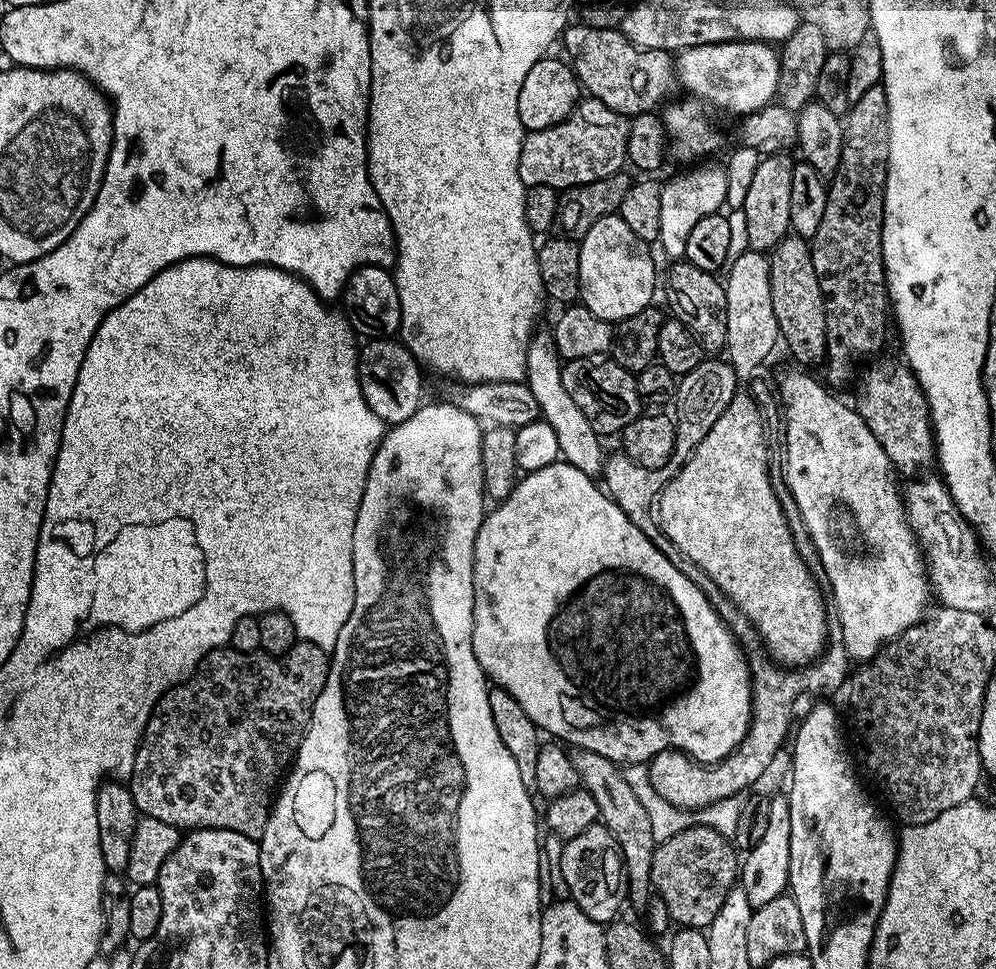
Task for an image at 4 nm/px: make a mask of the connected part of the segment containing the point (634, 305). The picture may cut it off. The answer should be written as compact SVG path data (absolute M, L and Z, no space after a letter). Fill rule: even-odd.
M619 214L598 218L579 246L580 300L598 318L619 322L653 303L652 295L658 292L658 272L656 276L649 241L638 238Z

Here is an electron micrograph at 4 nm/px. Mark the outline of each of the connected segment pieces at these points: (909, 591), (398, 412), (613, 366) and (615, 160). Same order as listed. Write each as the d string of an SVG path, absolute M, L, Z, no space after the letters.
M792 366L780 376L778 403L783 417L785 482L797 503L800 524L808 531L820 568L828 579L836 603L834 616L842 626L842 642L853 661L867 662L888 641L924 619L928 596L930 600L926 561L904 514L902 492L898 484L896 488L894 469L886 458L886 450L870 434L870 426L866 426L851 403L843 404L835 391L804 372L807 371Z
M372 338L358 352L362 398L374 414L391 426L406 422L422 406L420 400L420 372L422 365L410 349L396 338Z
M593 358L591 360L570 360L562 367L562 383L570 398L574 398L578 410L590 418L590 426L601 434L619 434L630 422L641 415L642 401L636 389L636 377L627 372L612 358Z
M591 98L581 99L572 115L567 116L562 122L525 135L518 158L518 178L522 178L525 188L550 186L557 190L567 190L576 188L580 184L598 182L598 178L613 176L615 172L625 167L628 158L629 123L629 117L610 110L610 106L606 106L602 101Z

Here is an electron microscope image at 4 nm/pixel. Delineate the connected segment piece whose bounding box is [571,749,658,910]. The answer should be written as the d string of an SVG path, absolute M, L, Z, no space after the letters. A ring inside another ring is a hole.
M584 749L573 751L571 755L575 769L580 774L582 787L592 795L594 802L598 802L599 823L610 830L614 842L620 848L620 859L624 862L627 903L640 910L647 909L648 899L654 895L650 866L654 866L654 850L658 843L654 838L654 830L650 830L650 818L646 815L642 802L638 802L638 794L630 790L630 782L626 782L619 765L604 755Z

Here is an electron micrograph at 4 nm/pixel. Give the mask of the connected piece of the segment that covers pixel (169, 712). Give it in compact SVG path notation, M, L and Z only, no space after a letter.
M300 640L290 651L281 656L272 656L269 652L262 651L234 652L223 647L216 648L206 658L202 658L200 665L193 670L187 680L183 680L181 684L164 693L164 696L154 706L152 716L144 727L144 736L140 739L140 748L136 752L134 770L130 777L130 787L137 813L140 816L158 818L158 822L166 822L181 830L221 828L222 830L234 830L238 834L246 834L250 839L259 841L260 836L266 830L268 813L272 811L274 793L277 791L286 769L293 763L304 732L308 729L308 723L312 717L312 707L328 677L329 663L329 653L314 646L308 640Z

